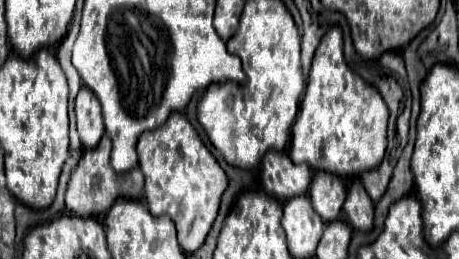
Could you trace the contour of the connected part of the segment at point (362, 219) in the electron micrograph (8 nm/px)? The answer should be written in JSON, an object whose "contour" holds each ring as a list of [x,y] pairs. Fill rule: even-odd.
{"contour":[[[358,179],[348,189],[344,211],[346,211],[348,223],[354,229],[360,229],[360,231],[370,231],[372,229],[372,223],[374,223],[374,201],[370,199],[370,195],[366,193],[364,185]]]}

